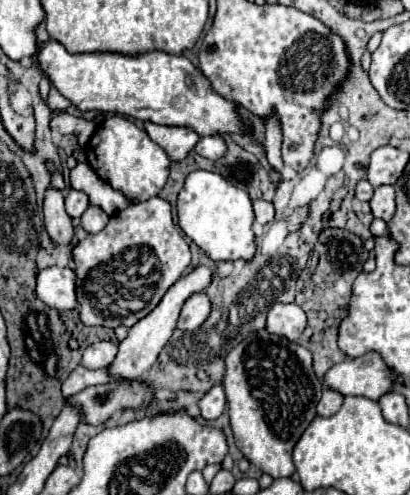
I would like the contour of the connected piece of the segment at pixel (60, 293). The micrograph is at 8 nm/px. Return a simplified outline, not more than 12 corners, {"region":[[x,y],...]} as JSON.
{"region":[[43,268],[37,298],[55,310],[73,310],[75,272]]}

